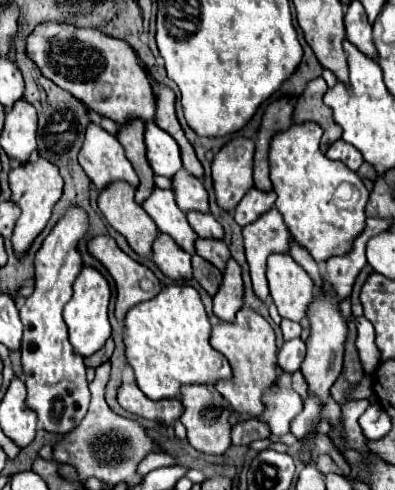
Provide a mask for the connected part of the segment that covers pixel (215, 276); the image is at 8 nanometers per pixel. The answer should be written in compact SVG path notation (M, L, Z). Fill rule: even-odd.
M195 254L193 256L193 278L201 284L201 288L207 290L209 296L215 296L219 292L223 274L211 262L207 262L205 258Z

